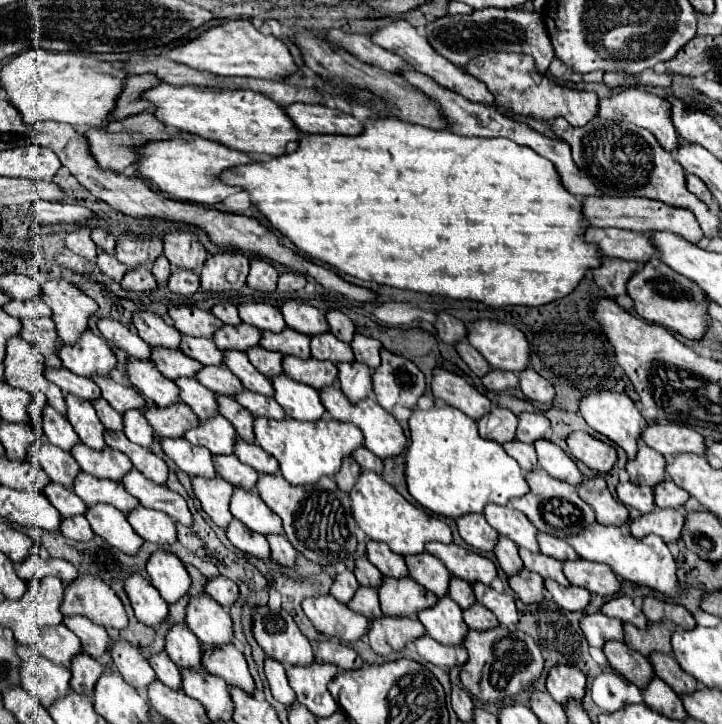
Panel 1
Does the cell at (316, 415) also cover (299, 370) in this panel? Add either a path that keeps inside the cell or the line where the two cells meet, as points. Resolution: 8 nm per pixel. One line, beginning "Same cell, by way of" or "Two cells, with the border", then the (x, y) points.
Two cells, with the border (284, 374), (290, 380), (313, 387), (313, 389), (320, 392)

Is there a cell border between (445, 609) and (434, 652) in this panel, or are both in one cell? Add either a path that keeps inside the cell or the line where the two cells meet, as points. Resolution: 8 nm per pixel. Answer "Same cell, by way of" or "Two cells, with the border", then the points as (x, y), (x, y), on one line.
Two cells, with the border (426, 634), (429, 637), (435, 639), (435, 641), (442, 643), (443, 645), (464, 646)

